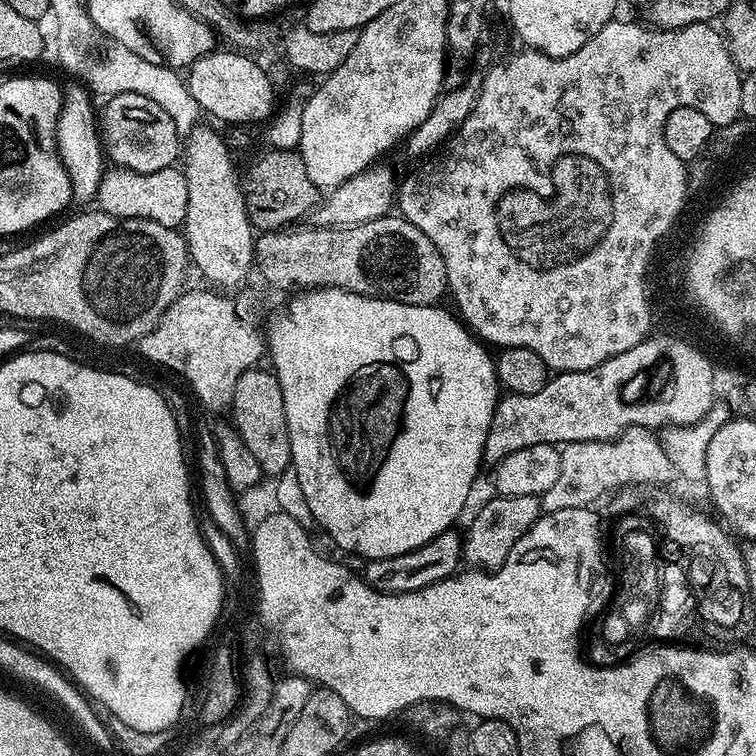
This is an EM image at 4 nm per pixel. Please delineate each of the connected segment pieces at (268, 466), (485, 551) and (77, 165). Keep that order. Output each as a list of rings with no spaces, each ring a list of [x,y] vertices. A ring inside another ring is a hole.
[[[264,366],[246,370],[246,374],[238,378],[238,386],[234,386],[231,412],[232,420],[236,423],[235,435],[240,436],[249,453],[254,454],[265,477],[275,478],[291,469],[292,451],[290,430],[286,426],[286,405],[282,402],[282,386],[275,372]]]
[[[518,494],[517,496],[493,495],[493,500],[488,500],[476,512],[476,517],[472,520],[472,525],[462,536],[462,560],[465,565],[476,570],[495,570],[506,562],[510,550],[524,535],[534,526],[534,522],[539,520],[542,511],[539,496],[527,496]]]
[[[77,80],[67,81],[61,89],[60,112],[58,126],[55,127],[56,148],[60,161],[71,182],[70,202],[78,208],[89,205],[96,197],[97,188],[104,173],[104,151],[99,134],[98,114],[93,106],[93,97],[83,84]],[[88,203],[89,204],[86,204]]]

